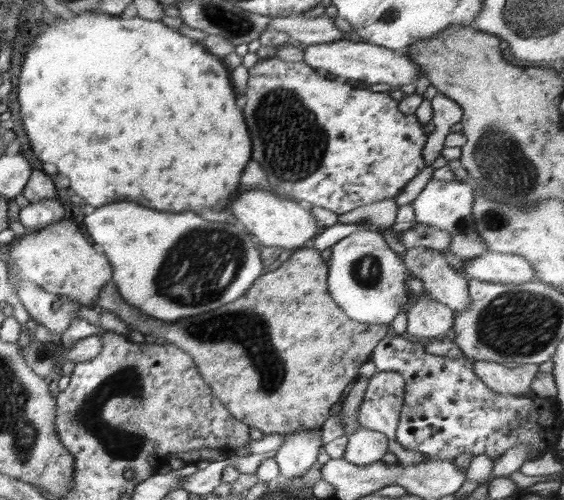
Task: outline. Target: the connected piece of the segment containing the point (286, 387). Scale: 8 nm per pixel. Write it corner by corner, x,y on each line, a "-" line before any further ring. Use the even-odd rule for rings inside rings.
304,247
297,249
294,253
279,266
276,270
263,272
259,278
255,279
255,282
251,284
251,288
247,289
247,292
234,300
227,303
215,310
207,311
198,315
187,316
183,313
180,319
176,319
173,322
164,321
145,315
141,313
137,307
129,305
125,302
125,299
119,294
116,286
113,282
105,284
99,292
99,296
96,296
95,305
102,309
110,311
113,315
117,315
123,322
126,322
129,327
136,332
137,337
155,339
157,337
165,338
167,343
175,344
182,348
193,360
203,380
211,387
213,394
216,396
223,405
227,408
227,411
240,422
248,424
249,427
259,429
265,435
287,435
291,433
297,433
298,431
309,431
322,429
323,426
329,421
329,416
334,413
335,409
341,403
345,391
353,384
359,377
359,369
361,366
370,360
371,353
375,350
377,343
385,337
387,334
387,324
367,324
360,323
356,320
350,319
344,310
341,310
339,305
335,304
332,299
331,293
327,288
327,276
329,266
323,261
321,257
321,251
314,248

